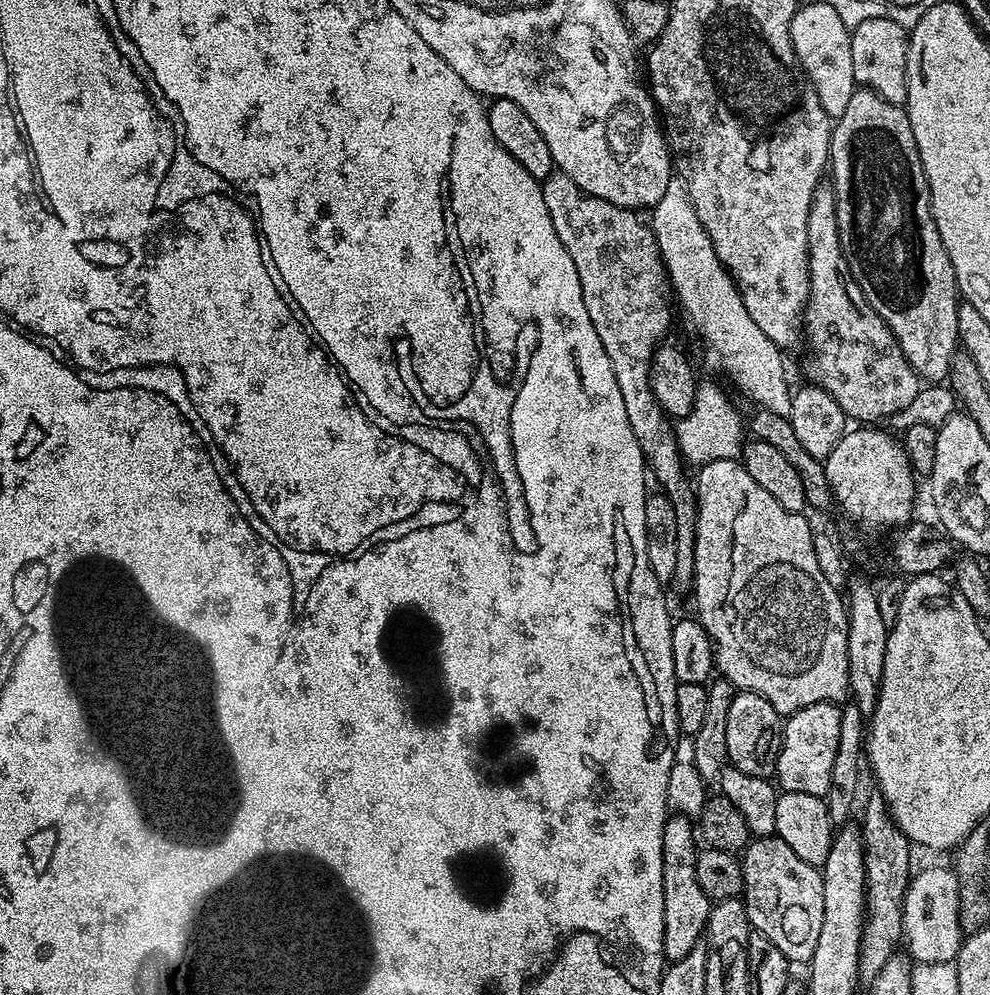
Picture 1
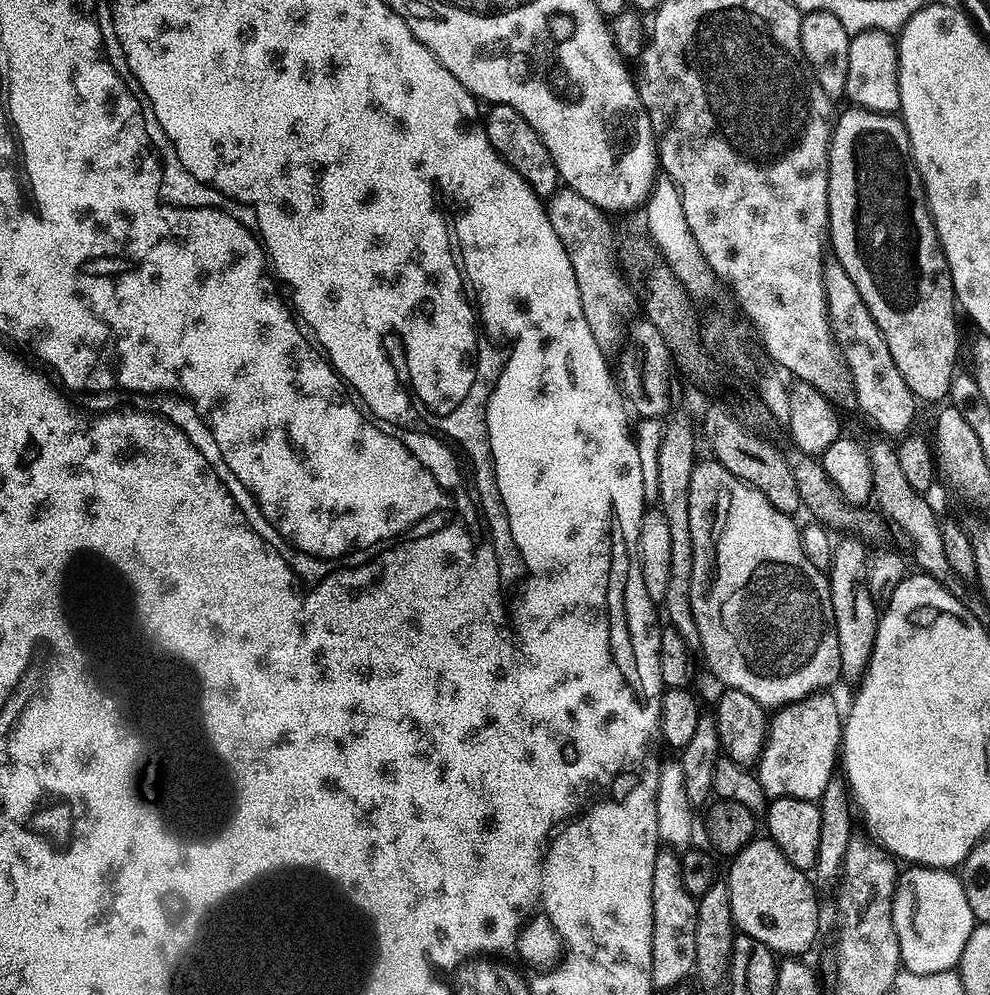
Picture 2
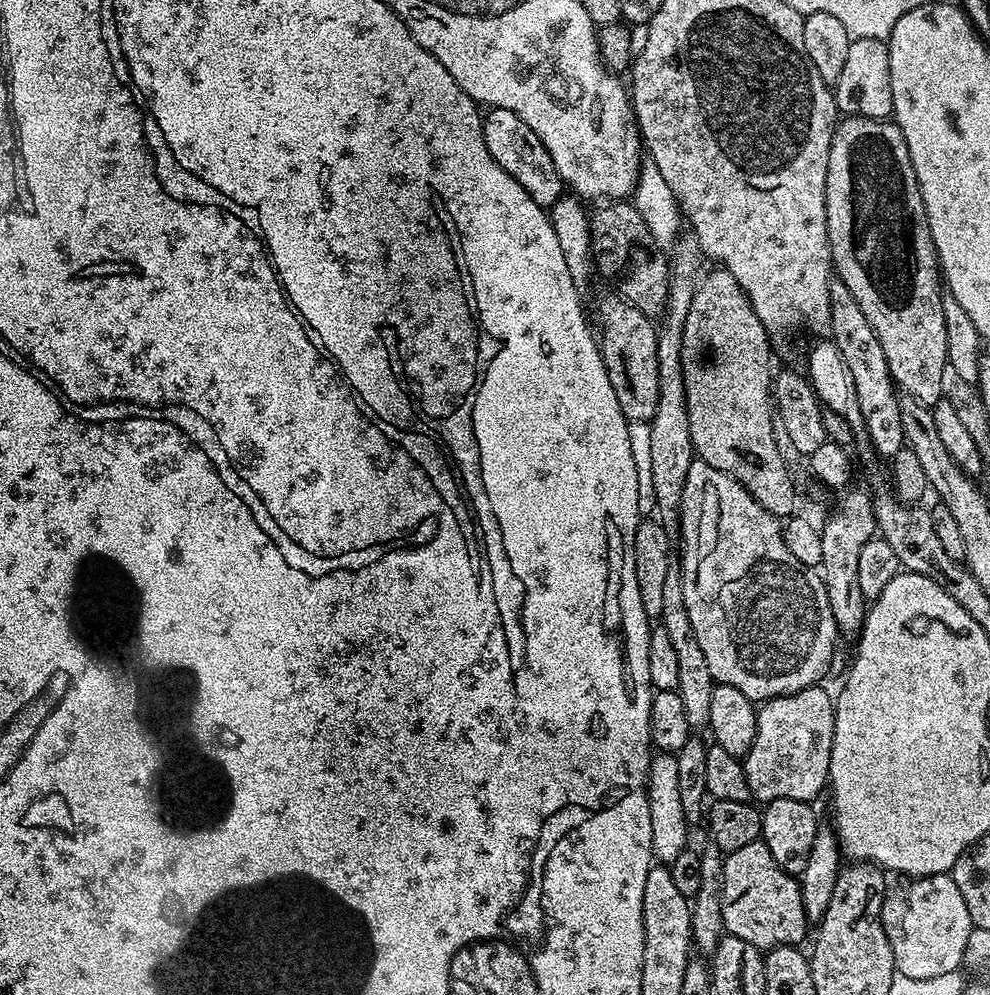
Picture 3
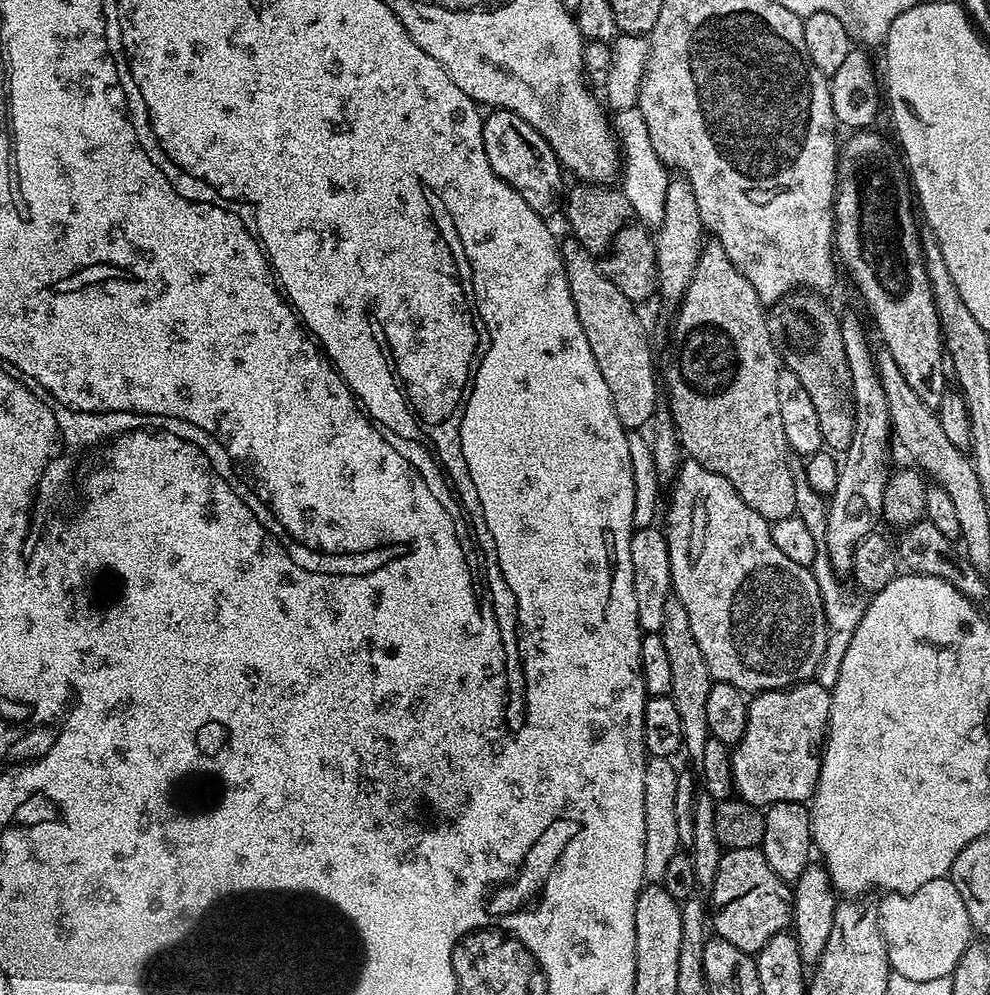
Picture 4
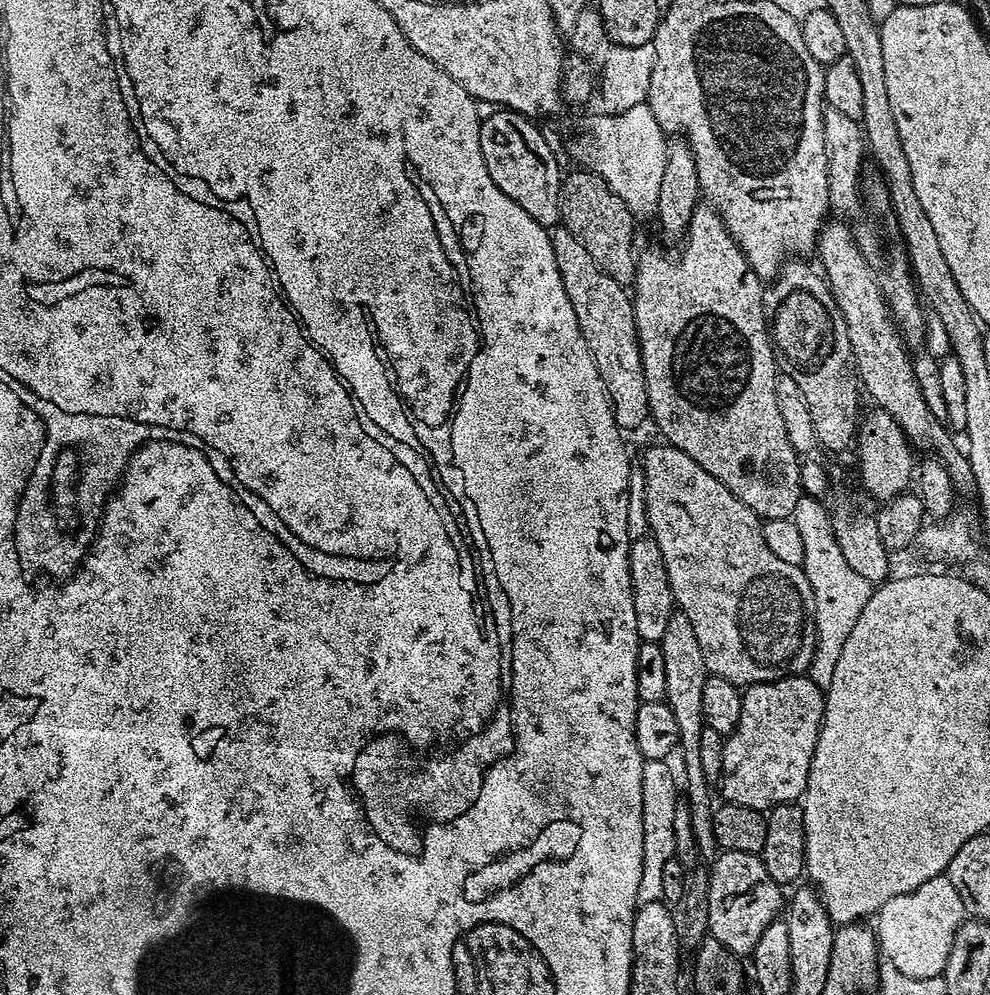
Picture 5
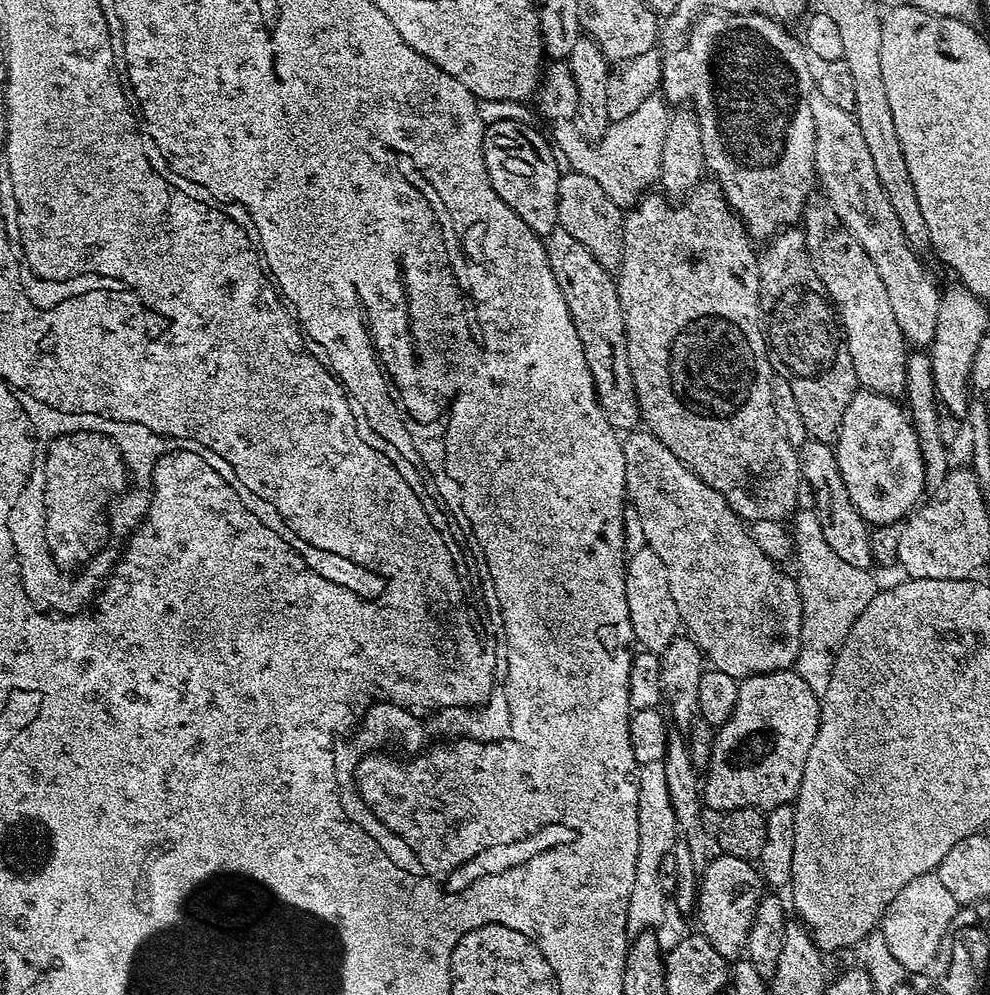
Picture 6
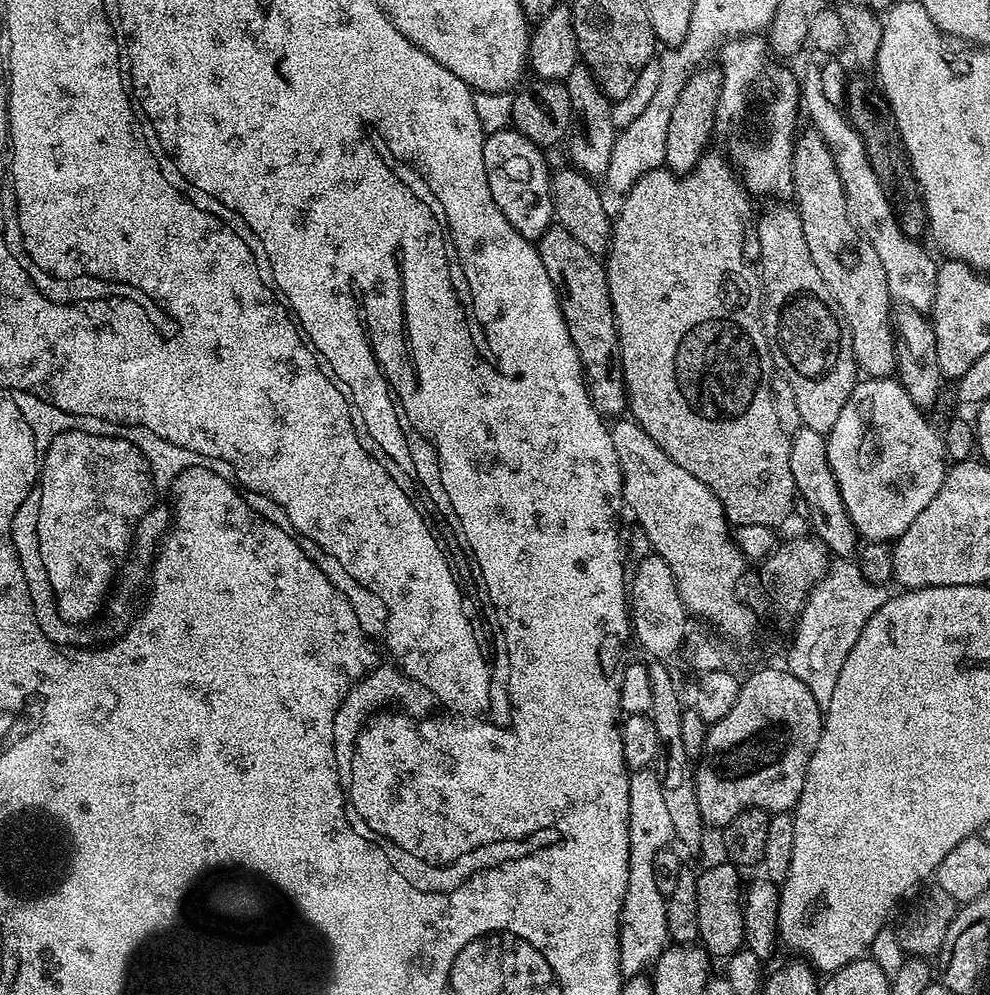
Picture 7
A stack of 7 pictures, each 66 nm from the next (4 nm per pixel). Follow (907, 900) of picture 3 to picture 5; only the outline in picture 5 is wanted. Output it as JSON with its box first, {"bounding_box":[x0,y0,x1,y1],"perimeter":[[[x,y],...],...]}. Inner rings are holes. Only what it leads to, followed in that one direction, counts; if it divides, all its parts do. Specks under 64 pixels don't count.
{"bounding_box":[874,874,966,978],"perimeter":[[[941,874],[923,883],[915,891],[890,901],[880,908],[874,926],[881,955],[912,978],[943,975],[946,958],[953,948],[956,932],[966,918],[964,903],[947,875]]]}

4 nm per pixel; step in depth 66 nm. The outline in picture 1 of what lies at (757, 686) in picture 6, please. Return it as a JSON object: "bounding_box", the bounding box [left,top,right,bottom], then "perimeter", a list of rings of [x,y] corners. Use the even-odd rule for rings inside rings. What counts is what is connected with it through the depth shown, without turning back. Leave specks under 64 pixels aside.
{"bounding_box":[775,704,840,797],"perimeter":[[[815,704],[792,713],[782,724],[775,783],[786,792],[827,797],[830,769],[834,767],[834,754],[838,754],[839,737],[840,708],[836,704]]]}

